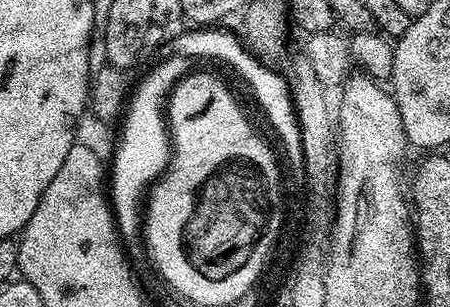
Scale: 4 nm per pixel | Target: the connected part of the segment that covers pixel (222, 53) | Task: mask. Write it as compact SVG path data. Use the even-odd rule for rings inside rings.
M189 27L191 29L183 31L171 38L165 39L156 48L153 55L156 62L168 61L168 59L177 57L186 61L193 59L211 59L225 63L231 67L242 79L248 81L253 87L255 99L260 107L265 111L266 122L273 128L275 136L284 141L286 153L291 156L291 160L297 164L305 162L304 149L302 148L301 127L297 120L297 109L292 99L292 90L288 80L285 80L277 73L269 70L264 62L259 61L257 57L247 48L243 39L235 34L225 31L223 27Z

